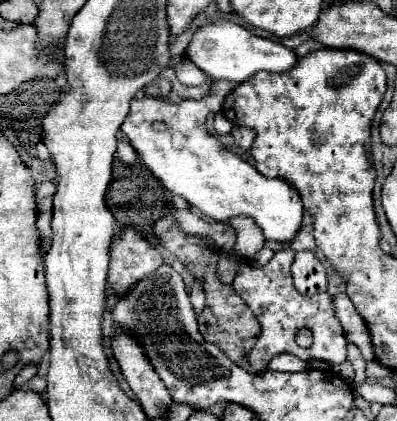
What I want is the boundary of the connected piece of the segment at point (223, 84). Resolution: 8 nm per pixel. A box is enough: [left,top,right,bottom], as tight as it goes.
[122,81,302,241]

